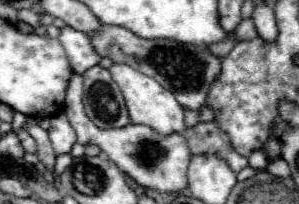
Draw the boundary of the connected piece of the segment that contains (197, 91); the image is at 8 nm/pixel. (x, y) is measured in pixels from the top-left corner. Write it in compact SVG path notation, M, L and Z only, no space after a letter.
M102 25L96 33L88 33L92 47L100 57L110 57L114 63L130 65L132 69L156 79L164 89L172 91L176 101L186 109L198 111L204 105L206 93L220 73L220 59L198 45L184 45L170 39L142 39L124 27Z

